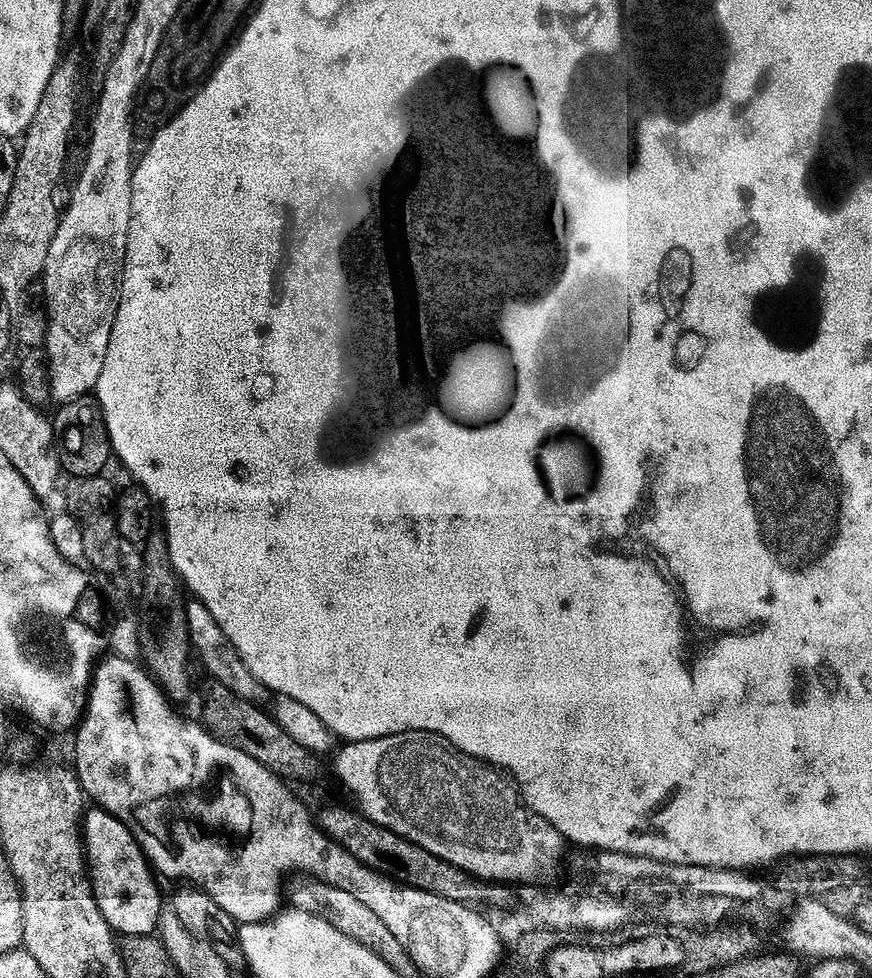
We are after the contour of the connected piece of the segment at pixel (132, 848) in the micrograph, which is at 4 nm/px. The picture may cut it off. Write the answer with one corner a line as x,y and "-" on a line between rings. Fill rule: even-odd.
103,810
93,811
83,817
82,839
98,906
113,933
121,937
151,936
159,929
162,919
160,888
156,885
154,869
134,834
121,820

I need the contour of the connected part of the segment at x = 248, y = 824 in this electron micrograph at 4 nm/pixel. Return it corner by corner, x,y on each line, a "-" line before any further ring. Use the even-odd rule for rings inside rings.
216,768
216,776
204,780
200,788
164,788
160,800
164,800
164,832
172,840
164,848
232,848
232,852
252,848
252,800
244,796
244,788
236,784
236,776
228,768
-
188,828
196,828
196,832
188,836
-
180,840
192,840
192,844
180,844

